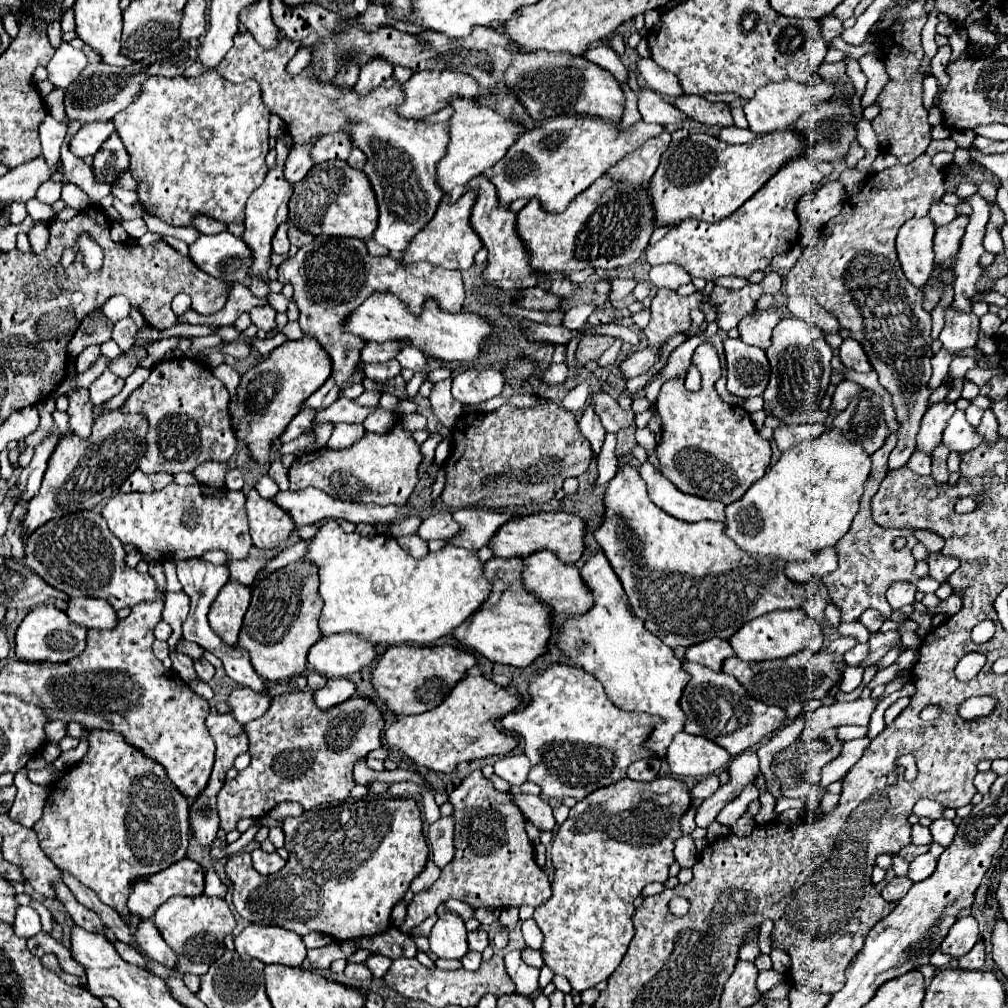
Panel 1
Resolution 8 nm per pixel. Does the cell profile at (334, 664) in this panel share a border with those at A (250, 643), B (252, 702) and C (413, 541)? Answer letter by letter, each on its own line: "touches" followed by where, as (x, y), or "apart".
A: touches (309, 649)
B: apart
C: apart

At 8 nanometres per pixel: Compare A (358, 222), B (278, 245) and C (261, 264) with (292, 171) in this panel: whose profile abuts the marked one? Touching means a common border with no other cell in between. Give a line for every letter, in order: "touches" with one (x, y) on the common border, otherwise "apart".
A: touches (305, 175)
B: apart
C: touches (284, 166)

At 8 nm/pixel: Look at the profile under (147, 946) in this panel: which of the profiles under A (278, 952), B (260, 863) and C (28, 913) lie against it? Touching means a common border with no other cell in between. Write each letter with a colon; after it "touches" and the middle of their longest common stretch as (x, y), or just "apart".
A: apart
B: apart
C: apart

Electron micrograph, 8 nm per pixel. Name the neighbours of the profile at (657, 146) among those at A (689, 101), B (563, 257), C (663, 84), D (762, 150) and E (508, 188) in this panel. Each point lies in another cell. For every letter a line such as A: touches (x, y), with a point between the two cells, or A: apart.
A: apart
B: touches (631, 184)
C: apart
D: touches (658, 163)
E: touches (632, 150)

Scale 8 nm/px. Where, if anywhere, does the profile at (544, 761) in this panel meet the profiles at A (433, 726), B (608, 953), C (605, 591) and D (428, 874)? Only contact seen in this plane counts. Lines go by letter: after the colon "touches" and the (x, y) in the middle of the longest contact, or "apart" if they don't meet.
A: touches (501, 727)
B: touches (600, 788)
C: touches (620, 706)
D: apart

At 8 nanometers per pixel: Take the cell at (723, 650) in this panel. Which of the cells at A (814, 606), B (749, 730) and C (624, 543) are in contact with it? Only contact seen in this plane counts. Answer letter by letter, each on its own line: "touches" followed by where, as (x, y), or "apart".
A: apart
B: touches (703, 665)
C: touches (707, 639)

